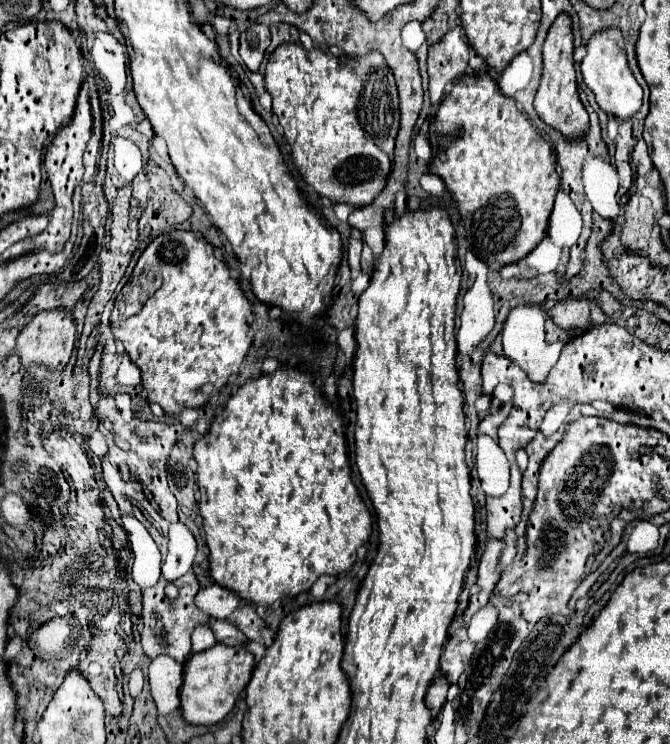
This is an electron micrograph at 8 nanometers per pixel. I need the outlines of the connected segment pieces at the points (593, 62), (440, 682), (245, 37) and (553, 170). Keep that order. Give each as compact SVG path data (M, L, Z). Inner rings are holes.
M610 26L600 32L594 32L586 48L588 48L588 54L582 60L580 70L584 76L584 84L596 94L596 102L600 104L600 108L606 114L612 114L620 120L626 120L632 114L636 114L638 108L642 106L642 86L638 84L638 80L634 78L628 66L622 30L618 26Z
M436 672L436 678L432 680L432 684L430 684L428 692L426 692L426 704L430 706L432 712L438 714L438 712L442 710L442 706L444 706L444 702L446 702L446 692L448 692L448 688L450 688L448 680L446 680L440 672Z
M254 24L240 34L240 56L248 66L248 70L258 72L268 44L270 44L270 30L264 24Z
M488 72L464 74L454 80L430 122L430 144L434 154L430 172L438 174L446 182L446 188L458 202L460 214L466 220L466 238L472 242L480 260L486 264L512 264L540 244L554 198L560 190L558 162L552 146L544 142L544 136L530 124L524 112L518 110L516 100L502 94L498 80L494 80Z

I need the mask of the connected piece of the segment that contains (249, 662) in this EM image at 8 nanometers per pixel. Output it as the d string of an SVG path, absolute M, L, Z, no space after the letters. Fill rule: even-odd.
M216 644L200 654L190 656L184 662L184 680L180 688L180 708L182 716L190 724L212 726L222 722L228 712L234 708L234 702L240 690L250 682L250 674L254 668L254 656L244 646L226 646Z

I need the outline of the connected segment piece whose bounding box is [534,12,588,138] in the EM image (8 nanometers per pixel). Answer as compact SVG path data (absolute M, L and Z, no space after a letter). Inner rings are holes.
M562 12L554 20L554 24L546 36L546 42L544 42L544 72L542 72L540 88L534 98L534 108L546 124L554 126L558 132L562 132L568 138L576 138L588 128L588 112L578 94L578 80L576 80L572 52L574 52L572 18L566 12Z

